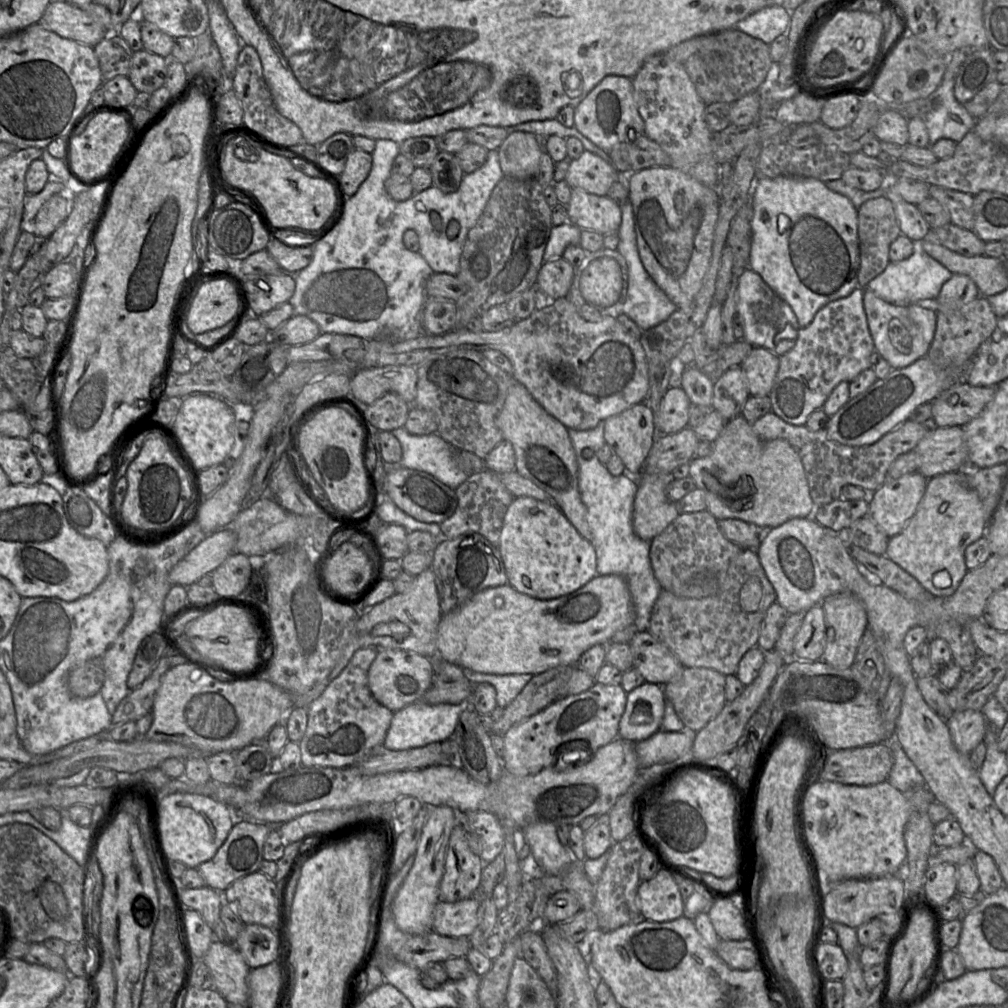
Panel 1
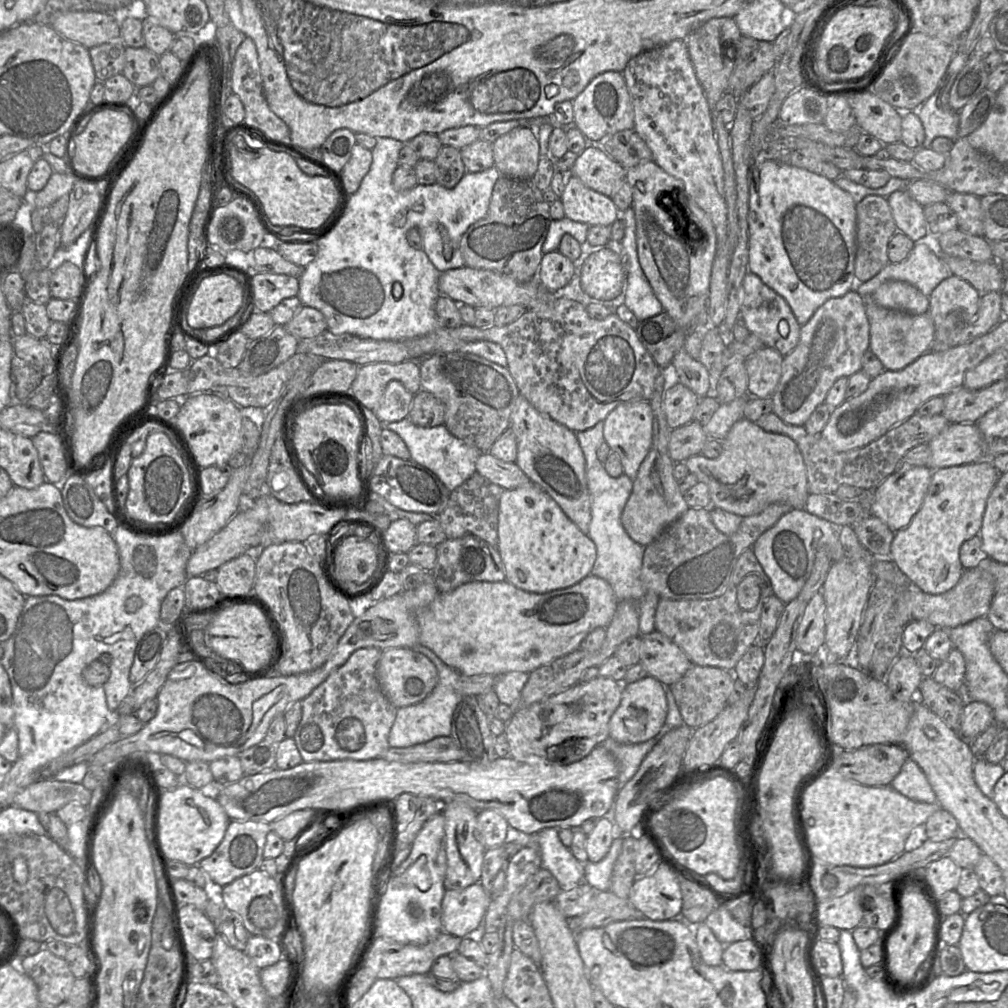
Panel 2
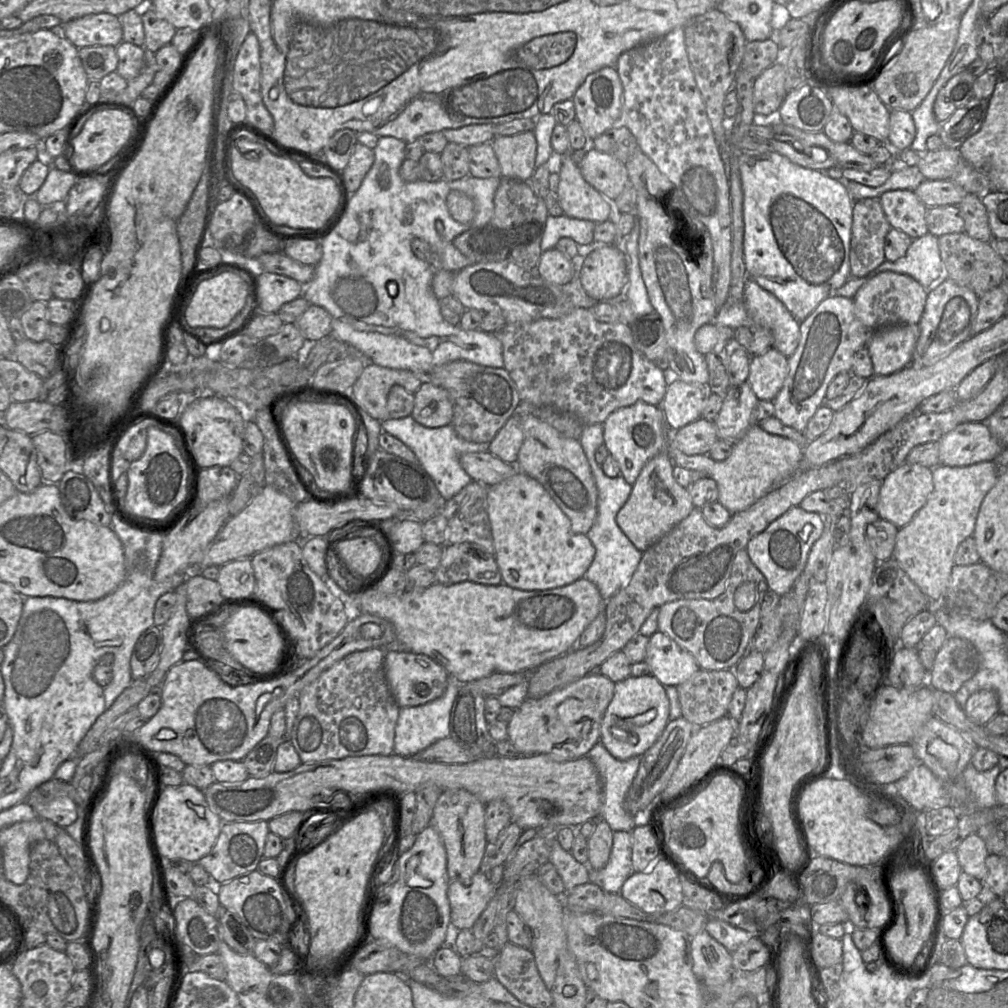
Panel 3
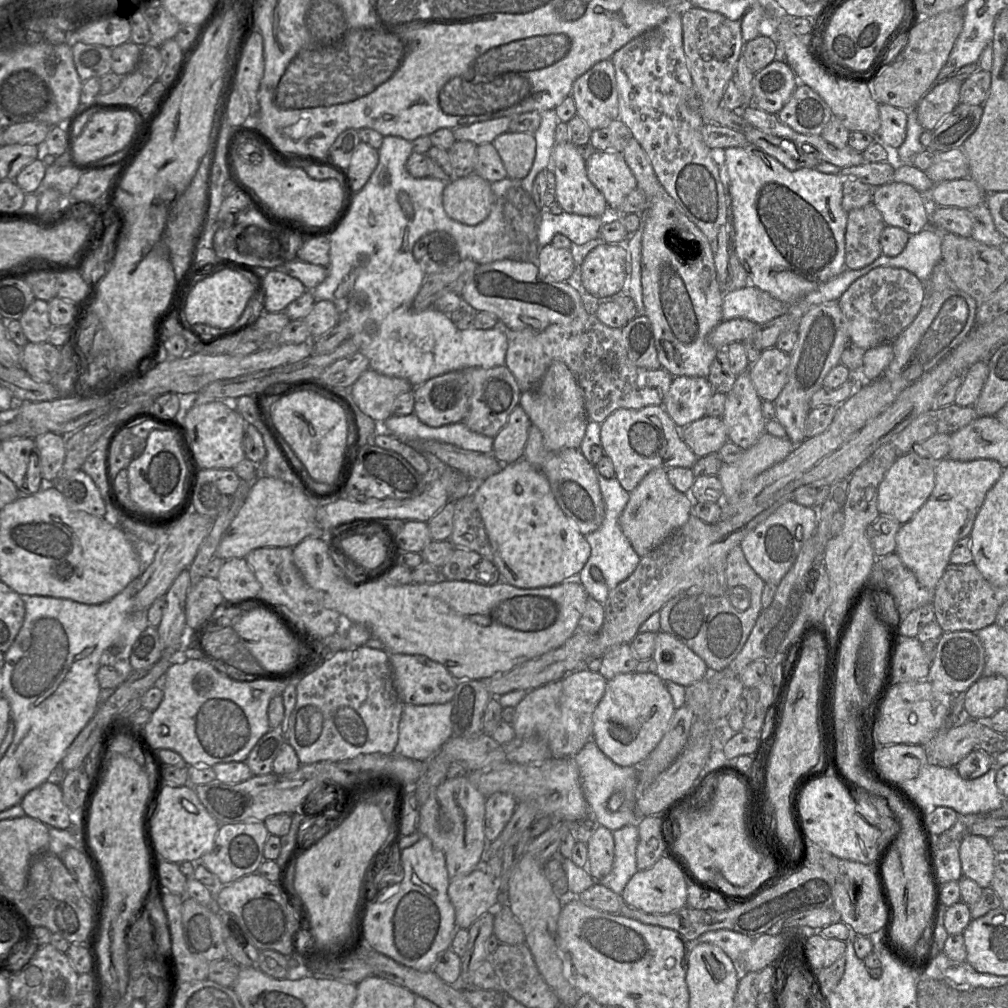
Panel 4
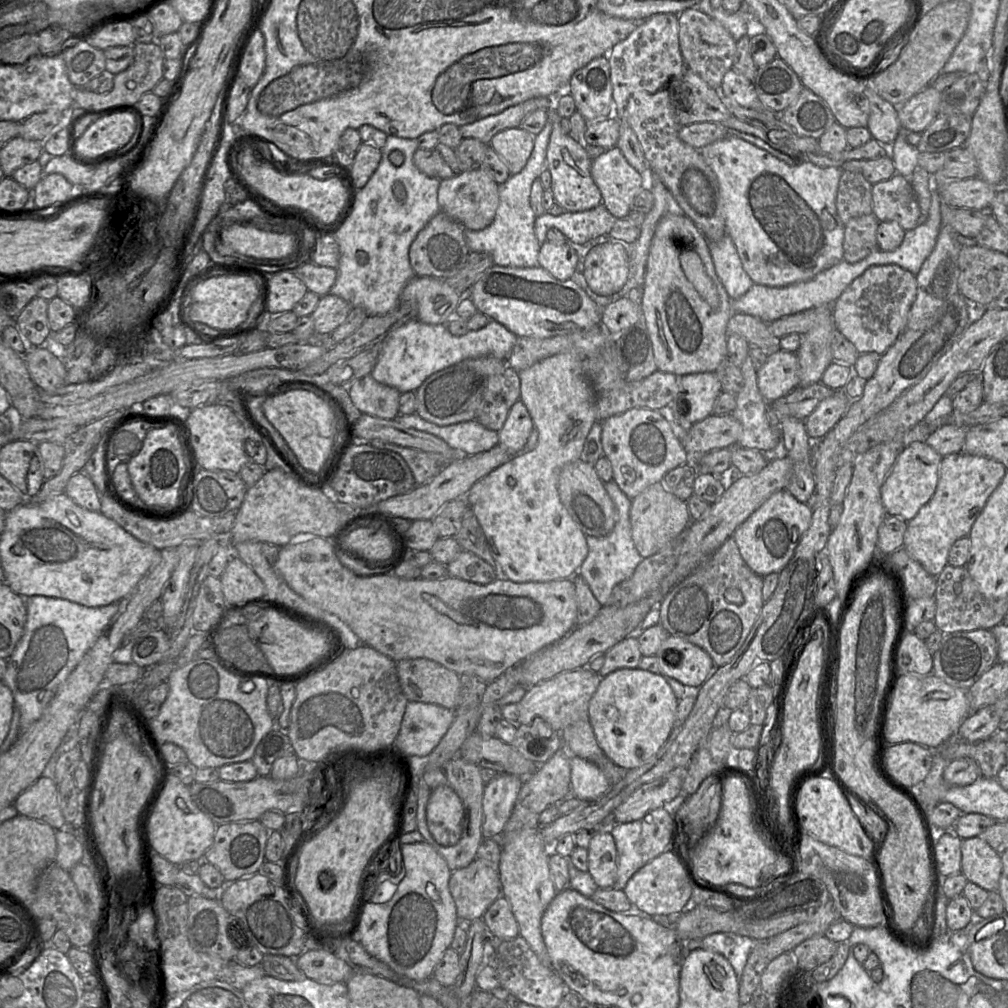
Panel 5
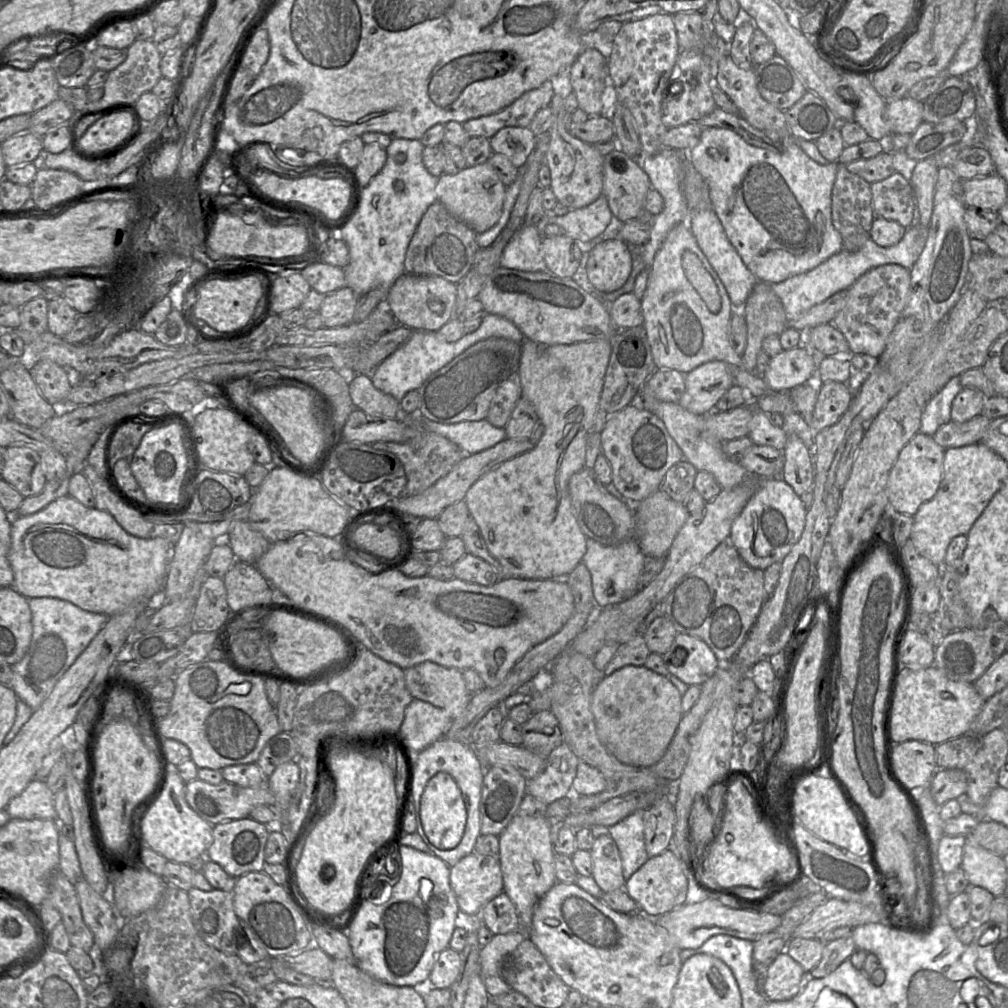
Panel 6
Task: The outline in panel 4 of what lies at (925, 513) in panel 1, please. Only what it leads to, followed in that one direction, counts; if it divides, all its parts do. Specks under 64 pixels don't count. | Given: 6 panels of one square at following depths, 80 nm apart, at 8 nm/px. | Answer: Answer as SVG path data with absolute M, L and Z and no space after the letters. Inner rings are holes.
M949 457L935 463L935 484L926 502L895 536L895 553L923 587L934 590L949 564L955 543L969 536L986 493L1003 467L995 460L958 461Z

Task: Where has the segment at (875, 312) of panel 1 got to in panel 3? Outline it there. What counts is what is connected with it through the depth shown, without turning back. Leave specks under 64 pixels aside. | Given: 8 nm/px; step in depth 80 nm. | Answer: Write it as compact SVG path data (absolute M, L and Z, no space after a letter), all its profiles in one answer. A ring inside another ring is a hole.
M898 325L873 331L867 349L874 376L886 376L909 366L918 337L917 325Z

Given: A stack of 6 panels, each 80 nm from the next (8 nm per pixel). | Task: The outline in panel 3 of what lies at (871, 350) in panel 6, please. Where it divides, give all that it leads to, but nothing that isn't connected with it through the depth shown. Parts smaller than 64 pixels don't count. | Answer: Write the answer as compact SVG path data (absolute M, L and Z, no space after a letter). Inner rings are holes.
M884 271L866 282L852 298L855 316L871 331L898 325L917 325L928 289L909 275Z

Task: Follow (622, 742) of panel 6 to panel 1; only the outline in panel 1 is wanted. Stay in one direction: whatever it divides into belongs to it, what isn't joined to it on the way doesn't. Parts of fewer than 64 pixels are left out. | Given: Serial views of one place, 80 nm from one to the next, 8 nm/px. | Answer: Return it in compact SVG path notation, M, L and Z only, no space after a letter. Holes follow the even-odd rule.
M644 682L627 693L626 707L619 722L619 737L632 742L649 738L661 728L664 711L662 687Z

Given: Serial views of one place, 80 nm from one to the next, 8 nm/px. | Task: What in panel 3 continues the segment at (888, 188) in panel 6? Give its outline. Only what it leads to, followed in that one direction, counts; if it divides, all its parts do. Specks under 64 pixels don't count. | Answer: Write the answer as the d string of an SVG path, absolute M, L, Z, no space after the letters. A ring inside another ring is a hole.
M890 190L880 196L884 214L892 226L908 234L912 239L929 233L927 206L912 190Z

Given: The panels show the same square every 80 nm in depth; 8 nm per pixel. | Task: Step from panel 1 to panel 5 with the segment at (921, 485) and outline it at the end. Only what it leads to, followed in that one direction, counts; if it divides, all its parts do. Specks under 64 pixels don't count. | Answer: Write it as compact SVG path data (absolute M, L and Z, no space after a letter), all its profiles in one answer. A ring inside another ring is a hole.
M916 441L903 448L880 488L886 514L897 516L906 522L911 520L934 494L941 460L942 456L926 442Z

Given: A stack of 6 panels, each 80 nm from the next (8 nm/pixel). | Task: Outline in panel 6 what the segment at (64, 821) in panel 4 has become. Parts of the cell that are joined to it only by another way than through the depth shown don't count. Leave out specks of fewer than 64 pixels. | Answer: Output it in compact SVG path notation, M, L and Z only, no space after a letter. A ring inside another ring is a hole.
M34 779L6 807L10 817L20 819L57 820L54 794L45 780Z

